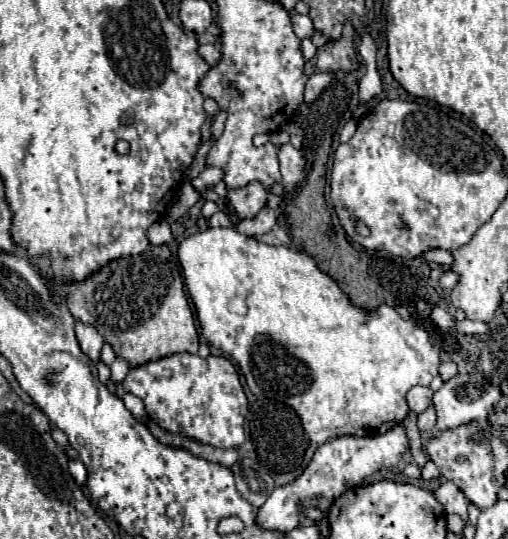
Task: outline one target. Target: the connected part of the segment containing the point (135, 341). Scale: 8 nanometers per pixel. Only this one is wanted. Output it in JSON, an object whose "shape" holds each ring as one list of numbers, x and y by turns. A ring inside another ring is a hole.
{"shape":[[169,245,115,259,83,283,57,287,57,293,65,297,73,317,97,327,105,343,109,343,115,355,123,357,129,367,139,367,175,353,197,353,199,335,195,319,183,291,179,263]]}

